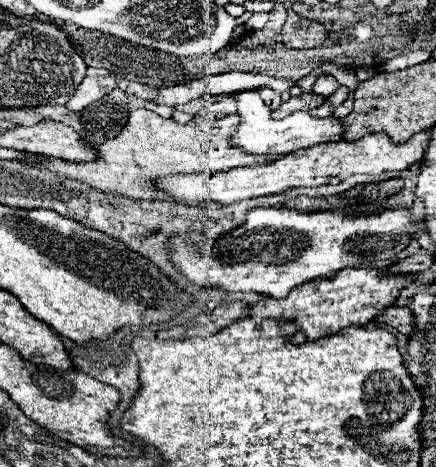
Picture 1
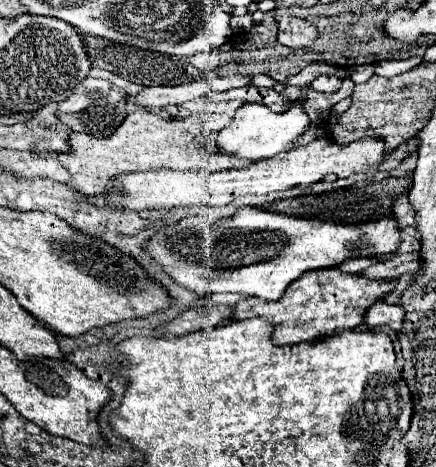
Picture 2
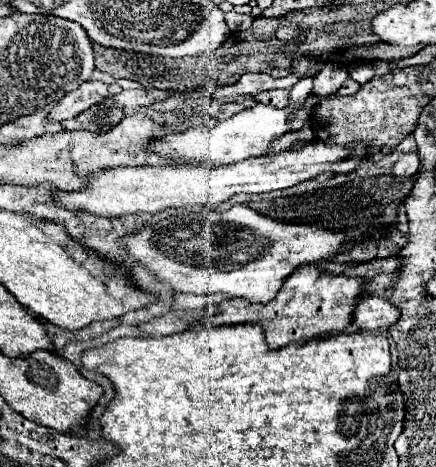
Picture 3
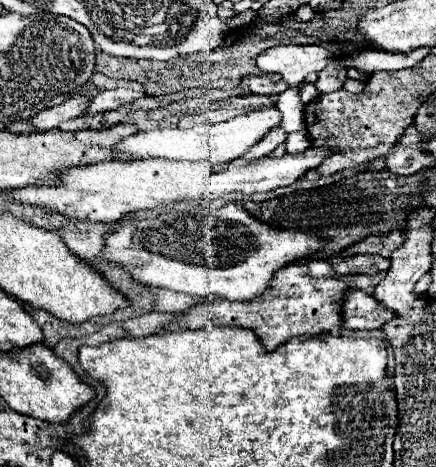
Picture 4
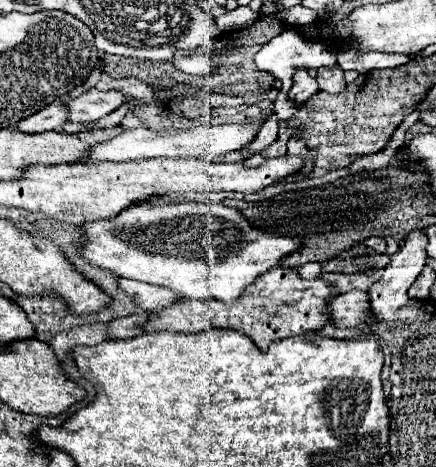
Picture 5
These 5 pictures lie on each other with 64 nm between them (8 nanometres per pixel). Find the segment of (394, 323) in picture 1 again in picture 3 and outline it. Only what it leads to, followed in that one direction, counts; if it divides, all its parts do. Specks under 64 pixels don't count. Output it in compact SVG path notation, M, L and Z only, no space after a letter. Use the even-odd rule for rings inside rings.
M366 292L356 300L352 312L352 324L360 330L386 330L398 318L400 312L394 308L394 304L388 304L386 300Z

